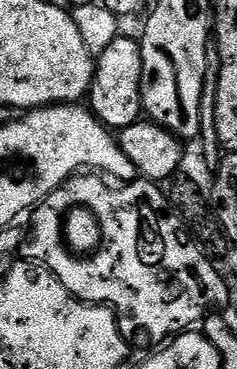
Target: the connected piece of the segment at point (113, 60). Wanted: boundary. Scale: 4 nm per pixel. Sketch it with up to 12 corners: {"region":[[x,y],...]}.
{"region":[[119,36],[98,56],[90,108],[109,129],[137,125],[142,47]]}

